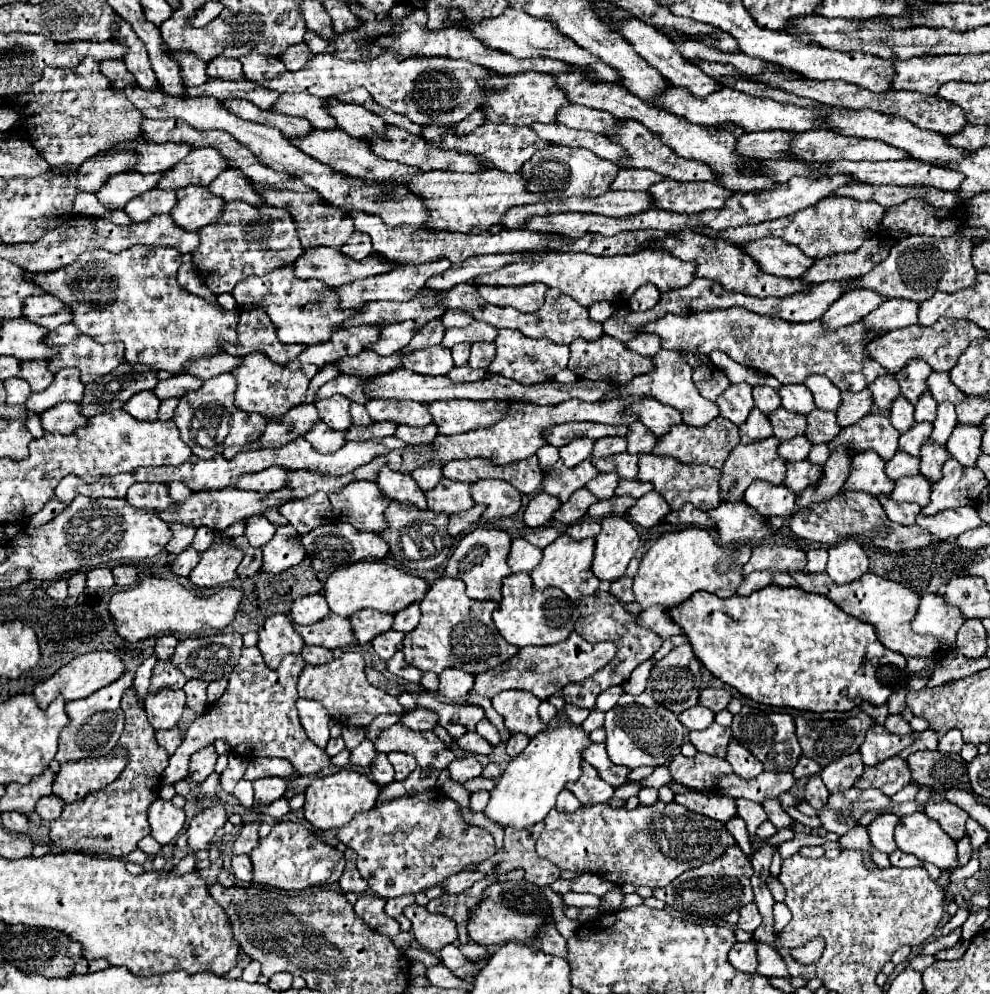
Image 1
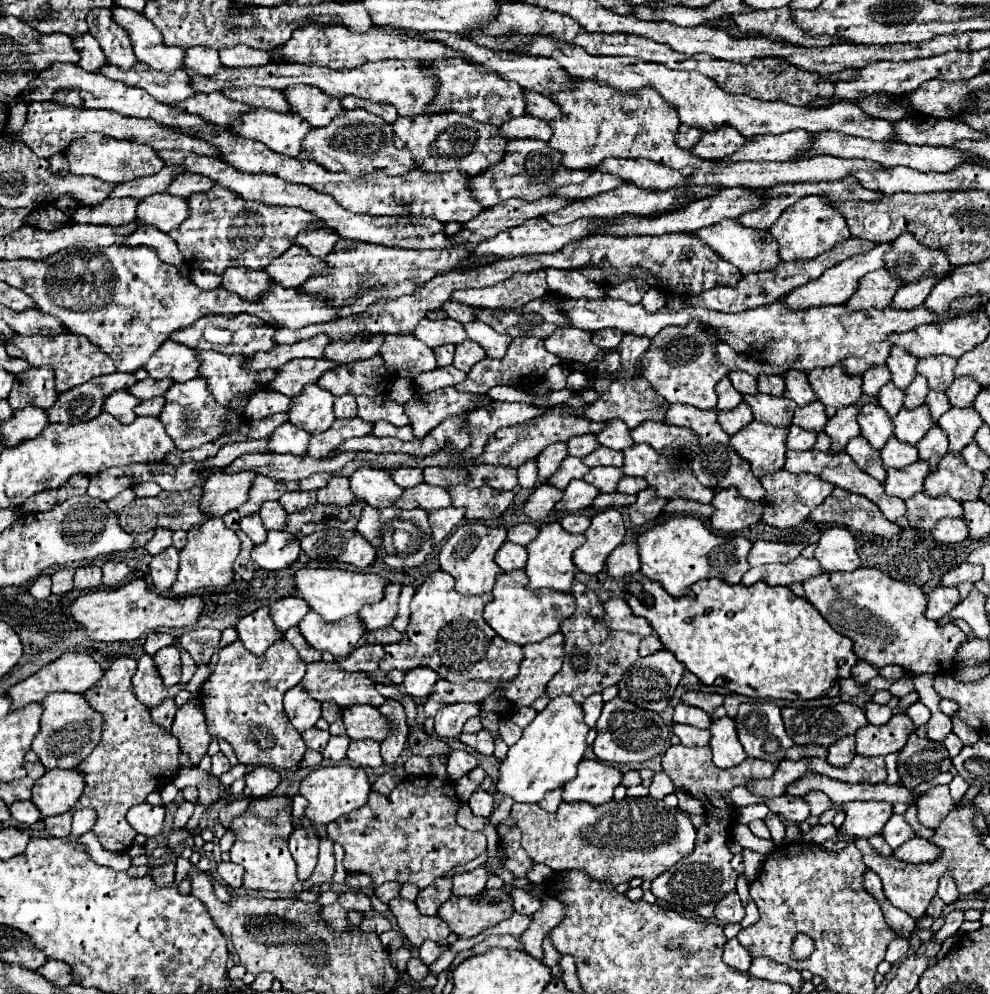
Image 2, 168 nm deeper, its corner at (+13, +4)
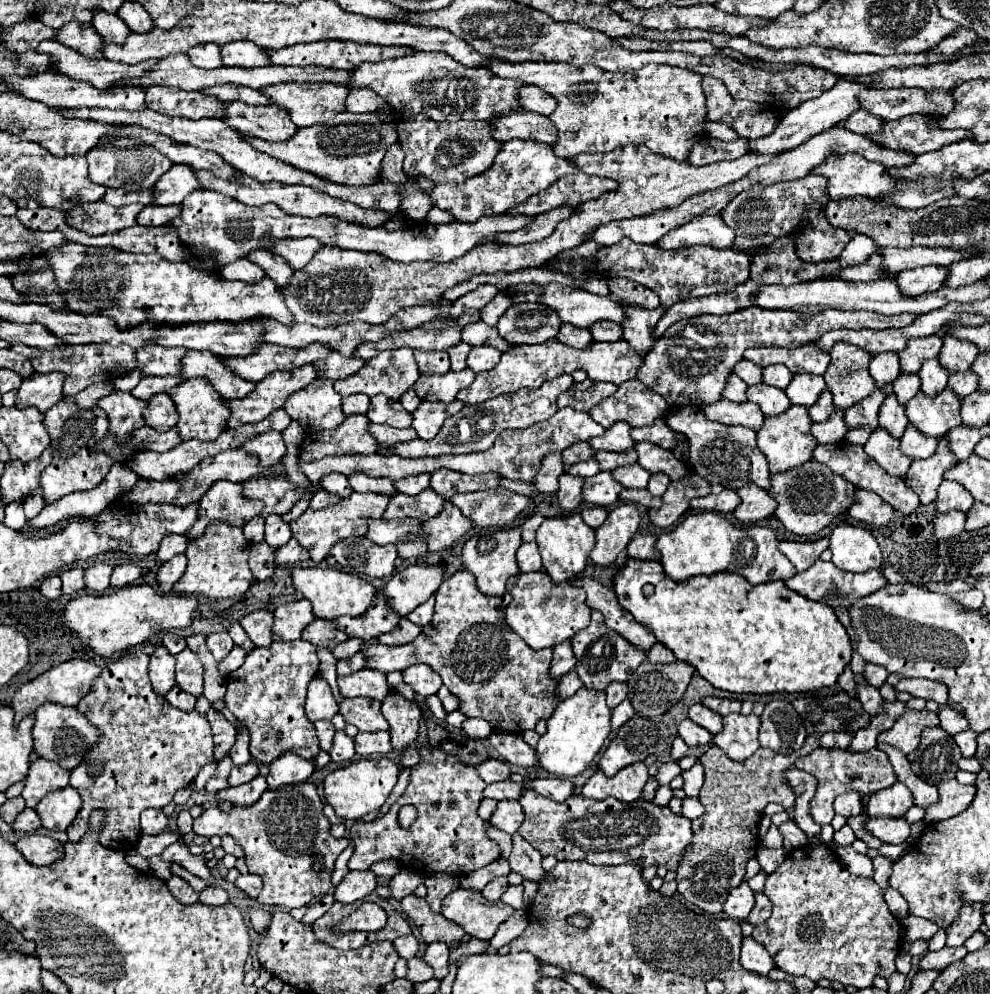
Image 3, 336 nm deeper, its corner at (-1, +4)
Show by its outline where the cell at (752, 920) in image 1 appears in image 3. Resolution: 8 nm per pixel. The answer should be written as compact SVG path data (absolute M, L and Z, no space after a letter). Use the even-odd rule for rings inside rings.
M742 881L740 887L736 887L734 891L730 891L726 903L724 903L724 913L732 919L744 919L754 907L754 893L748 887L746 881Z

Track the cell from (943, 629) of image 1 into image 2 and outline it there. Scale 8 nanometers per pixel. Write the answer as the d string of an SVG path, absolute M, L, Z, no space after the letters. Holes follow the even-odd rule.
M936 587L928 593L928 607L926 607L926 619L940 619L944 615L948 615L948 611L952 607L956 607L956 603L960 601L958 589L954 587Z

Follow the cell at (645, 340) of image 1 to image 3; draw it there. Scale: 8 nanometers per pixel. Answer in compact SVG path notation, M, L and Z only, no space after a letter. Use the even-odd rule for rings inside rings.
M594 323L590 327L590 333L594 335L594 341L620 341L622 339L622 327L618 323Z

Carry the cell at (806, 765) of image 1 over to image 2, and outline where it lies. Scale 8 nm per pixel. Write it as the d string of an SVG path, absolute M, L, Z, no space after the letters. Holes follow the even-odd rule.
M794 745L786 751L786 757L790 761L806 761L806 759L812 759L812 757L826 759L826 755L828 755L828 751L824 747L818 747L818 745L806 745L806 747Z

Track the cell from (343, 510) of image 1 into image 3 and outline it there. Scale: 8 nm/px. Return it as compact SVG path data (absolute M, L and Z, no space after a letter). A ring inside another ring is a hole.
M330 473L330 475L322 477L320 479L320 487L326 489L328 493L338 495L338 497L348 497L352 493L348 477L346 475L338 475L338 473Z

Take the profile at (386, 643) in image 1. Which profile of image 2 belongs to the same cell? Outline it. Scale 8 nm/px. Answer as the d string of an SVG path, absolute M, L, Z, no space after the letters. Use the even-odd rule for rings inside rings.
M392 627L376 629L376 631L366 633L366 641L368 641L368 643L380 643L380 645L396 643L400 637L402 637L402 633L398 633L398 631L396 631L396 629L392 629Z

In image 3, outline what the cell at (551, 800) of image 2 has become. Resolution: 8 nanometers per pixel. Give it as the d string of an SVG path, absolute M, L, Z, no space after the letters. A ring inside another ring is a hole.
M538 777L526 783L526 789L536 791L542 797L554 799L558 803L566 801L574 793L574 785L568 779L558 779L558 777Z

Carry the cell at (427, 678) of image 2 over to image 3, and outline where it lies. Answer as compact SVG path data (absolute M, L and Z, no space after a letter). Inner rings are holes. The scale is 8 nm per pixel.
M416 663L408 669L402 671L404 683L408 683L418 695L428 697L428 695L436 695L438 689L442 687L442 679L438 673L434 673L430 667L426 667L424 663Z

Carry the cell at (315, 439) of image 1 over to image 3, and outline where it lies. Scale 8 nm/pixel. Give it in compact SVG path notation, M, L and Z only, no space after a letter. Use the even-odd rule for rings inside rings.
M278 431L258 433L254 439L246 441L246 445L242 449L248 451L248 455L258 457L258 461L262 465L276 465L276 463L280 463L280 459L286 453L282 433L278 433Z

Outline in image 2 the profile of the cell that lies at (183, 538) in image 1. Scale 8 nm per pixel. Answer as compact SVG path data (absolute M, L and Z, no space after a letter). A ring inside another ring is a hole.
M158 527L154 537L146 543L146 551L150 555L158 555L162 553L164 549L168 549L172 545L172 529L164 529L164 527Z

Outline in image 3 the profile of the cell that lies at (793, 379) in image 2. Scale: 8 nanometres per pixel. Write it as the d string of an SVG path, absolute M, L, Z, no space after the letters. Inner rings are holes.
M802 373L802 375L794 375L794 379L790 381L790 387L786 387L786 395L790 403L810 407L818 399L822 389L826 389L824 377Z

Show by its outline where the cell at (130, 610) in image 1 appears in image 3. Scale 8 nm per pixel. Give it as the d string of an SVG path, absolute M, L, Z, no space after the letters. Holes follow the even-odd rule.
M136 585L122 587L106 595L78 595L66 603L64 617L68 629L84 643L84 647L102 657L110 657L116 651L144 643L154 633L166 629L186 629L192 623L192 613L196 607L196 597L158 595L150 585Z

